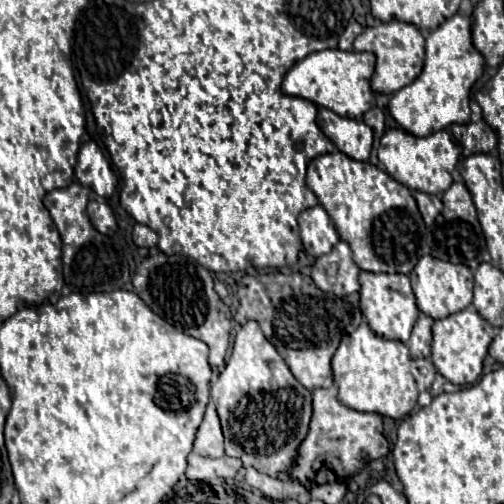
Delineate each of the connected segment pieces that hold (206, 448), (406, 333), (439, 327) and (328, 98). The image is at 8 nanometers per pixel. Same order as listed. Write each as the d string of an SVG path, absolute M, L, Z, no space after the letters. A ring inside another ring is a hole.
M212 402L206 406L204 420L202 420L202 424L196 432L194 454L210 456L210 458L224 456L224 436L222 436L222 430L220 430L220 420L218 420L218 414L216 414L216 406Z
M360 272L360 310L366 318L368 326L382 338L408 342L412 326L418 320L418 306L414 292L410 288L410 278L406 274L374 274L374 272Z
M466 308L462 312L450 314L444 320L436 320L432 334L432 364L436 370L452 384L474 384L482 374L482 360L488 354L488 346L494 338L494 328L474 308Z
M328 48L312 52L300 62L296 62L282 82L282 92L288 96L306 98L318 106L324 106L338 116L362 118L372 106L372 88L370 78L374 74L376 56L370 52L344 52L338 48Z

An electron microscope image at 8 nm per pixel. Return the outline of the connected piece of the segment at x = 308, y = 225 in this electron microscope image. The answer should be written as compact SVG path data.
M320 204L300 212L298 226L304 250L312 256L328 254L334 248L334 244L340 240L330 216Z

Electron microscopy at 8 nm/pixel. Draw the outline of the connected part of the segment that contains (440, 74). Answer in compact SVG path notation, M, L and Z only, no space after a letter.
M454 14L452 18L448 18L444 24L440 24L436 30L428 34L424 68L412 84L392 94L388 102L390 116L398 122L400 128L406 128L406 132L414 132L414 136L430 136L430 132L444 130L450 124L468 124L470 122L470 88L482 74L482 68L484 68L484 58L472 44L470 16Z

